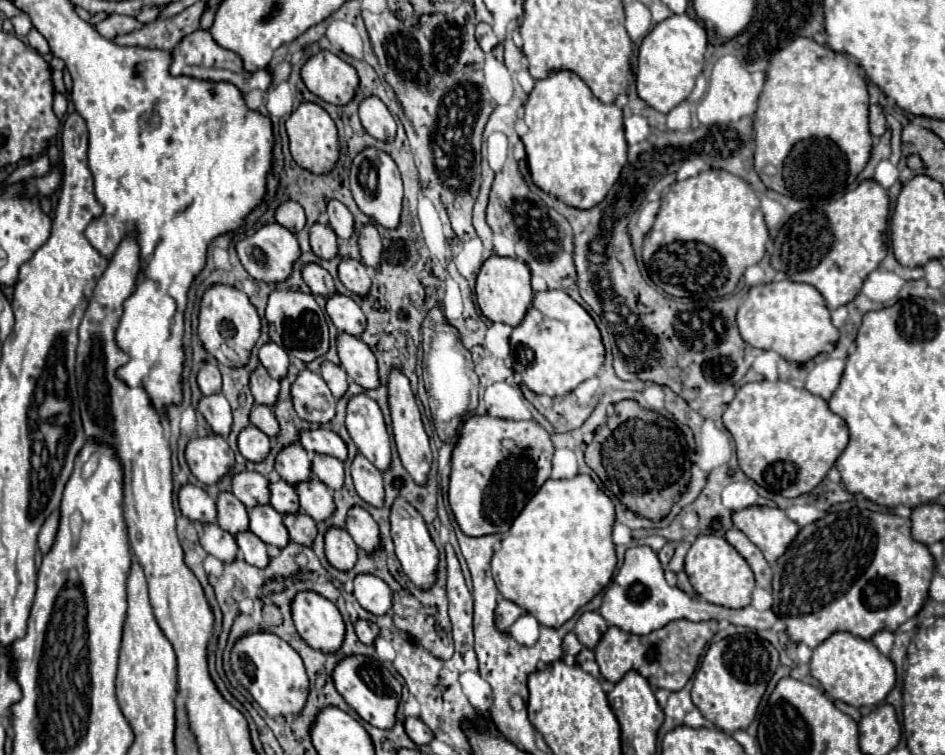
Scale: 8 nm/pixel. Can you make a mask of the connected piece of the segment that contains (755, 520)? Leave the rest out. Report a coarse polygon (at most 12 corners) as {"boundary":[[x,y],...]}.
{"boundary":[[747,507],[733,525],[769,565],[799,533],[779,507]]}

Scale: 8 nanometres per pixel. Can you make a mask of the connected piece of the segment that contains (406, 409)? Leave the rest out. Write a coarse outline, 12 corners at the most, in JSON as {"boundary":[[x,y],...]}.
{"boundary":[[389,377],[393,437],[403,467],[427,485],[433,455],[409,379]]}

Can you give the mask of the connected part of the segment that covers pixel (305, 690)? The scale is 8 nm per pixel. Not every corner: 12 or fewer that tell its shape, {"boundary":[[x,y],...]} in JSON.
{"boundary":[[273,633],[239,639],[231,669],[269,717],[299,715],[309,677]]}

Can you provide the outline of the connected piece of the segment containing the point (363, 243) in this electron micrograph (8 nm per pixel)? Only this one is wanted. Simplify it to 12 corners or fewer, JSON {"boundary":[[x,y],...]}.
{"boundary":[[373,225],[359,233],[361,261],[381,265],[381,237]]}

